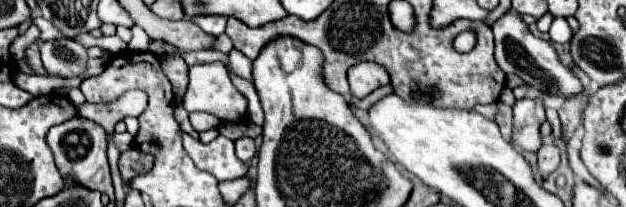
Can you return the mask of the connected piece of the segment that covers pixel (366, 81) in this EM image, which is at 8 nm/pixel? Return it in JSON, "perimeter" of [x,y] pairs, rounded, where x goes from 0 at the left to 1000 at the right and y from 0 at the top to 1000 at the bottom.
{"perimeter":[[[570,304],[558,333],[558,411],[561,459],[586,469],[602,420],[621,401],[621,353],[605,304]]]}

